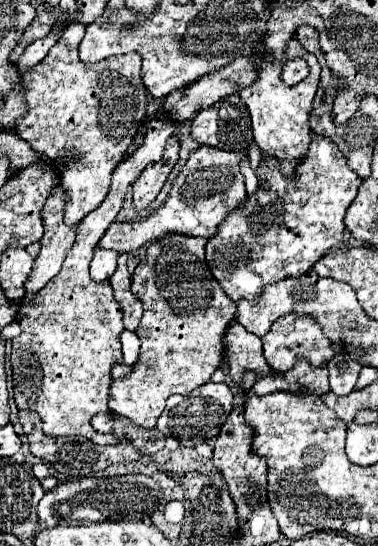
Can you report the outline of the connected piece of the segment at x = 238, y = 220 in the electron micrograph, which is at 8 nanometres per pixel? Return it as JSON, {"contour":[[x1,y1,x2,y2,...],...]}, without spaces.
{"contour":[[311,134,309,152,297,162,291,176,281,172,277,158,263,154,257,178,257,192,225,216,217,234,205,246,207,266,233,302,257,300,265,286,287,276,307,274,317,260,343,240,345,212,361,184,337,146,319,134]]}

